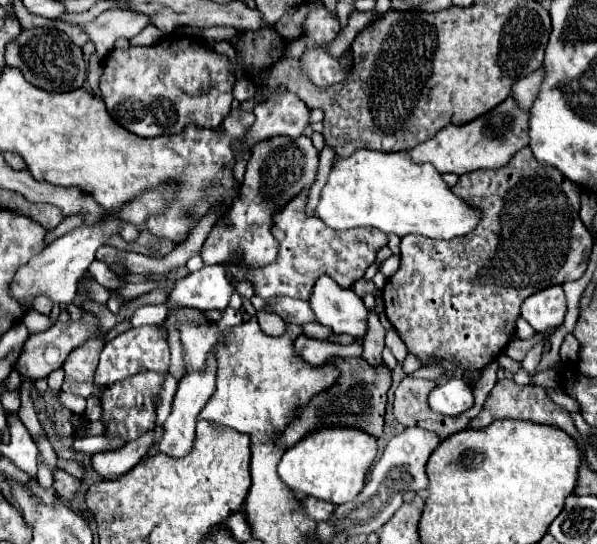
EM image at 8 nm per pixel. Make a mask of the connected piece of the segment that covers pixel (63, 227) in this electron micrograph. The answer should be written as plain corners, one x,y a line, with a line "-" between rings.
72,215
66,217
57,227
50,233
45,235
45,243
48,245
55,239
61,237
62,235
68,233
69,231
79,227
84,222
84,217
82,215

